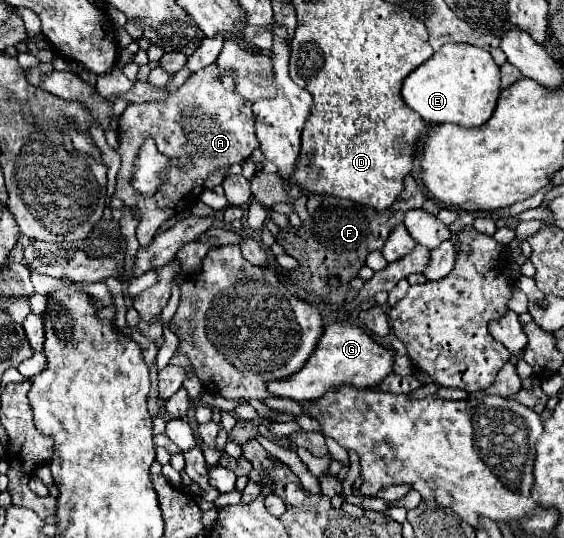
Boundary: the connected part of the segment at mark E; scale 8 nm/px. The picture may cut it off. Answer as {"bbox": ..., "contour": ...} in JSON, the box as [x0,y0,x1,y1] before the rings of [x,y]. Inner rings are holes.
{"bbox":[401,43,499,127],"contour":[[[459,43],[443,45],[431,59],[413,69],[401,85],[405,105],[427,123],[455,123],[461,127],[481,127],[493,115],[499,93],[499,67],[491,53]]]}

